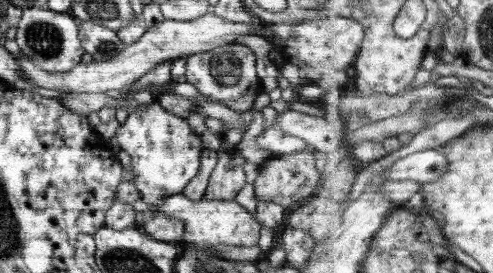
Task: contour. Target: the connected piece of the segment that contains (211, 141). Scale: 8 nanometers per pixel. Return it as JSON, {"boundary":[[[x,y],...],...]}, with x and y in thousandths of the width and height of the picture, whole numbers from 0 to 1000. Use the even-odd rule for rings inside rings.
{"boundary":[[[414,480],[404,502],[420,542],[442,557],[442,590],[426,637],[412,729],[454,736],[475,729],[499,667],[491,604],[471,604],[475,549],[458,531],[452,487],[432,491]]]}

